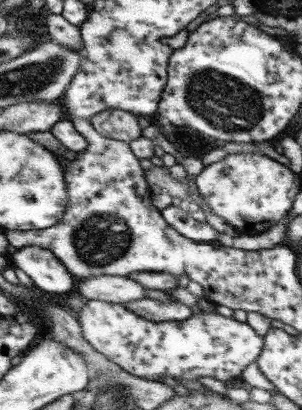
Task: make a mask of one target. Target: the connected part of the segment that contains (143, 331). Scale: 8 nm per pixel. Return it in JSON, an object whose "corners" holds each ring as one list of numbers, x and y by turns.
{"corners":[[89,300,77,319,82,337,95,351,123,371,148,380,169,376,193,381,203,376,234,381,256,360,263,345,263,338,247,322,221,316,215,310,199,311,181,321,155,322,131,313,122,304]]}

